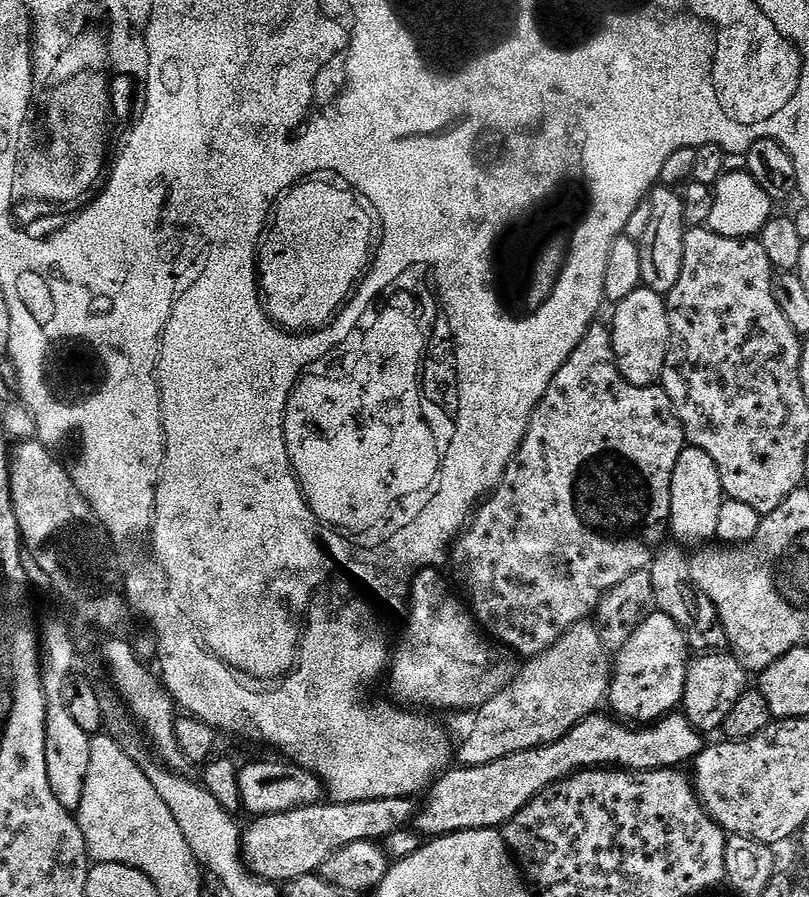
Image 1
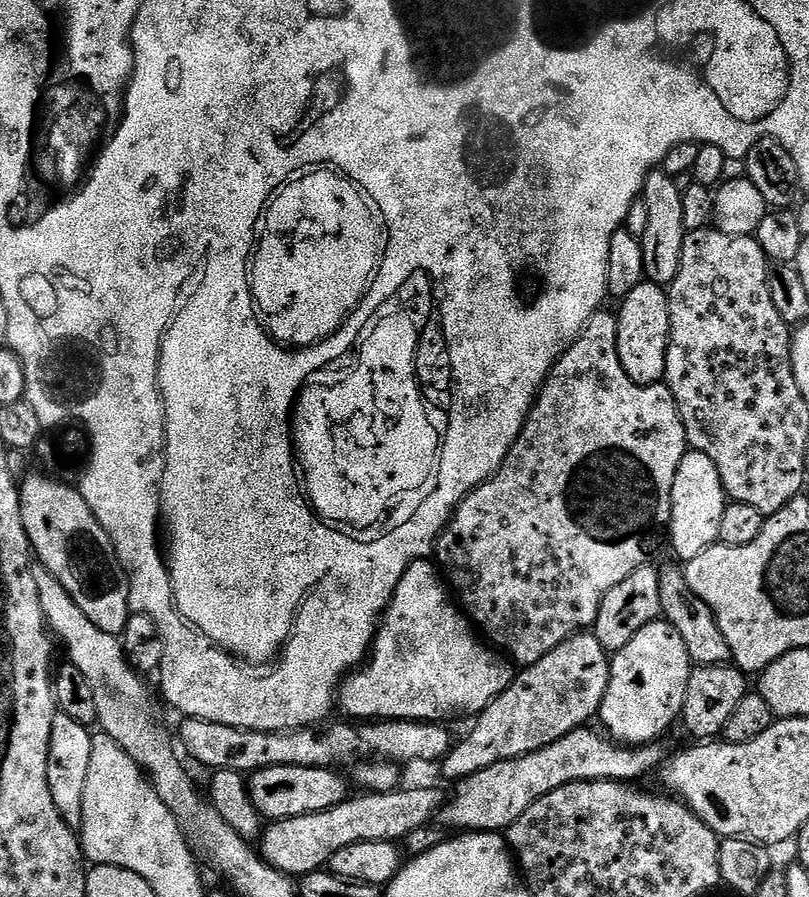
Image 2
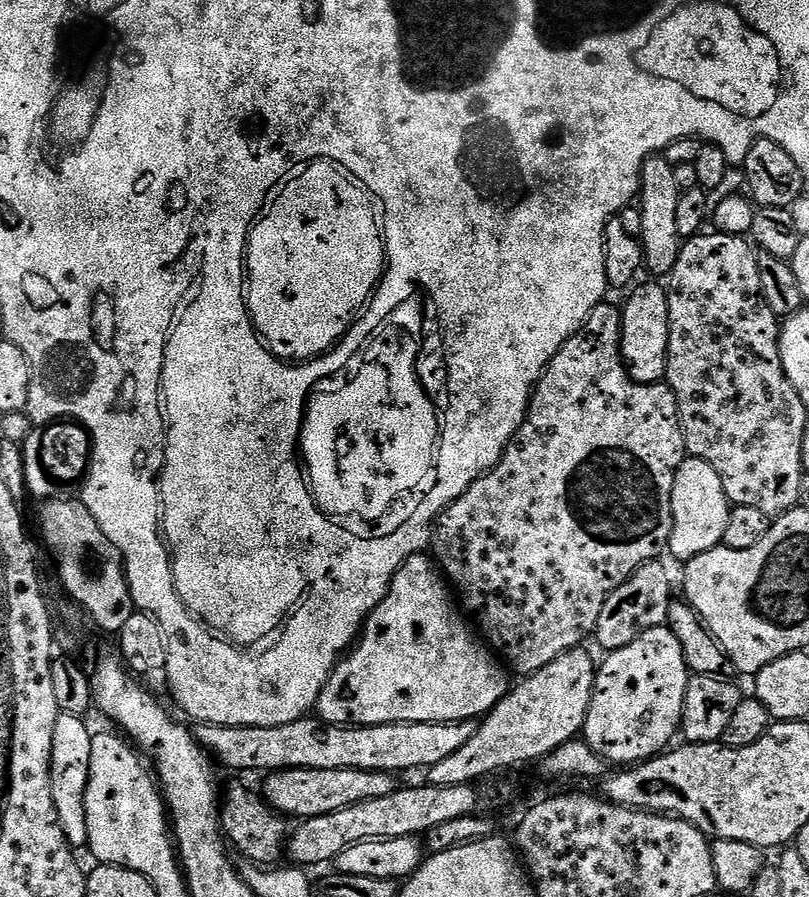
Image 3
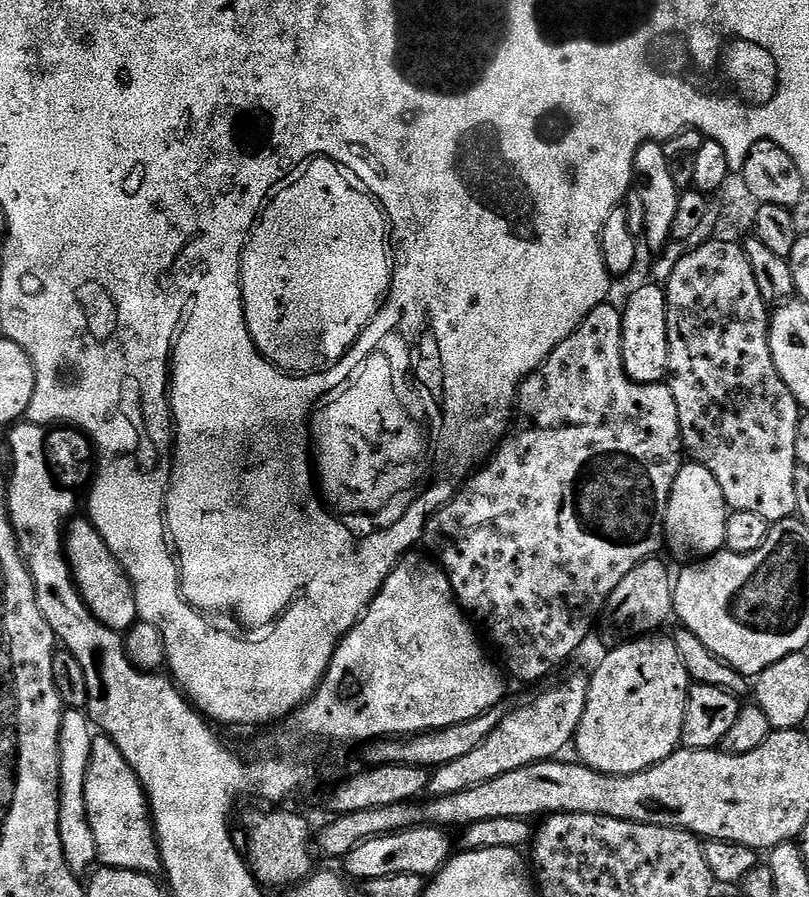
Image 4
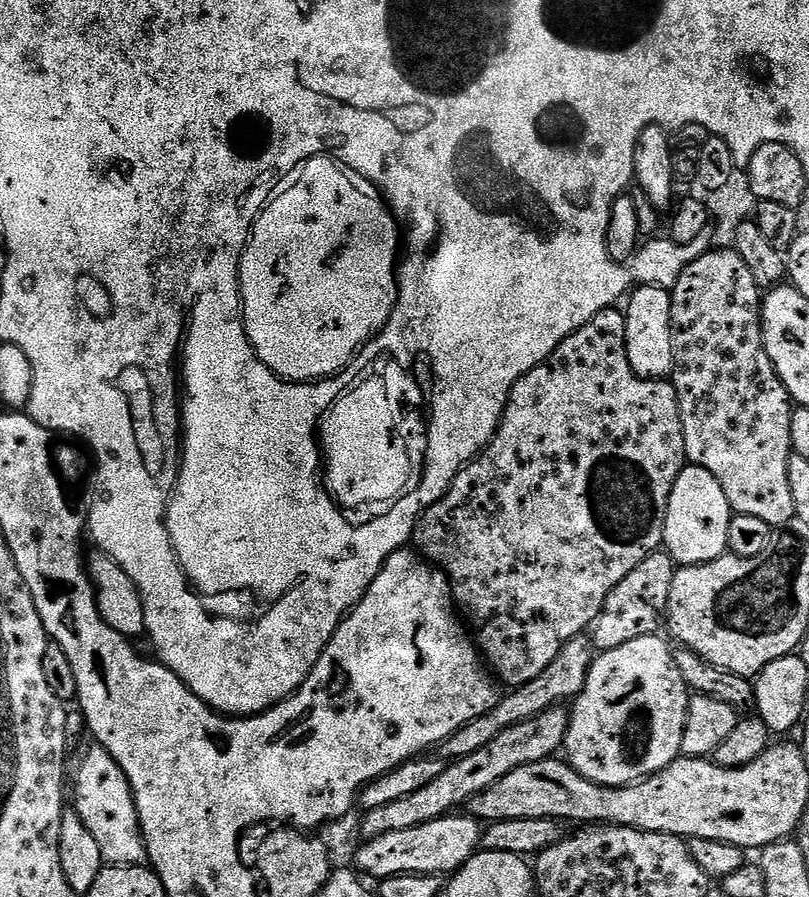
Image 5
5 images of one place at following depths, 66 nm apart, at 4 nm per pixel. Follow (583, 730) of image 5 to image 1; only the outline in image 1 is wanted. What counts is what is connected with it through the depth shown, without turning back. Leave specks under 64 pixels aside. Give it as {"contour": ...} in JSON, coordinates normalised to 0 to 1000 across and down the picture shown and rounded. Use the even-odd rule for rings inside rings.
{"contour":[[[807,681],[784,702],[784,711],[759,736],[759,748],[754,754],[750,784],[768,804],[786,809],[806,807],[842,788],[848,765],[848,747],[853,735],[850,713],[843,707],[838,693],[822,682]]]}

